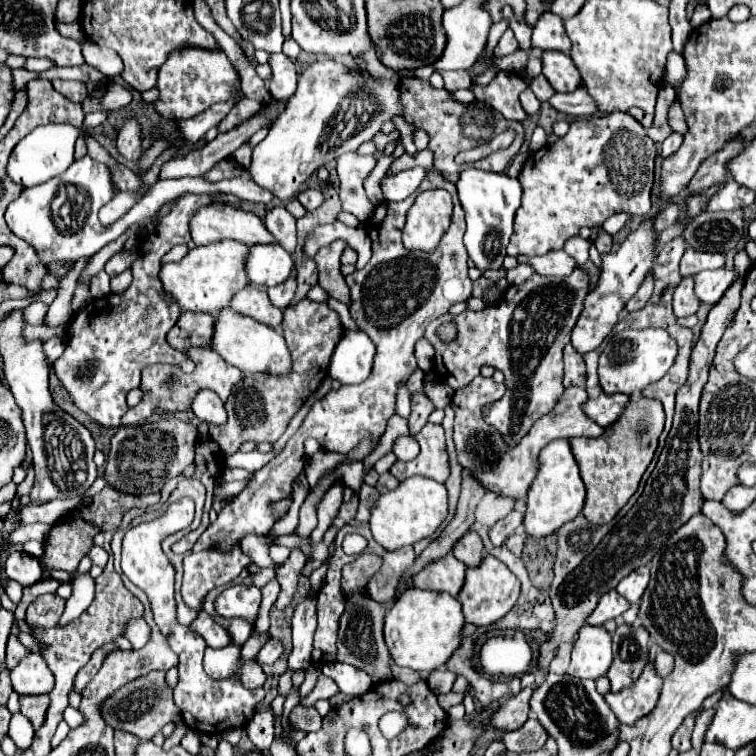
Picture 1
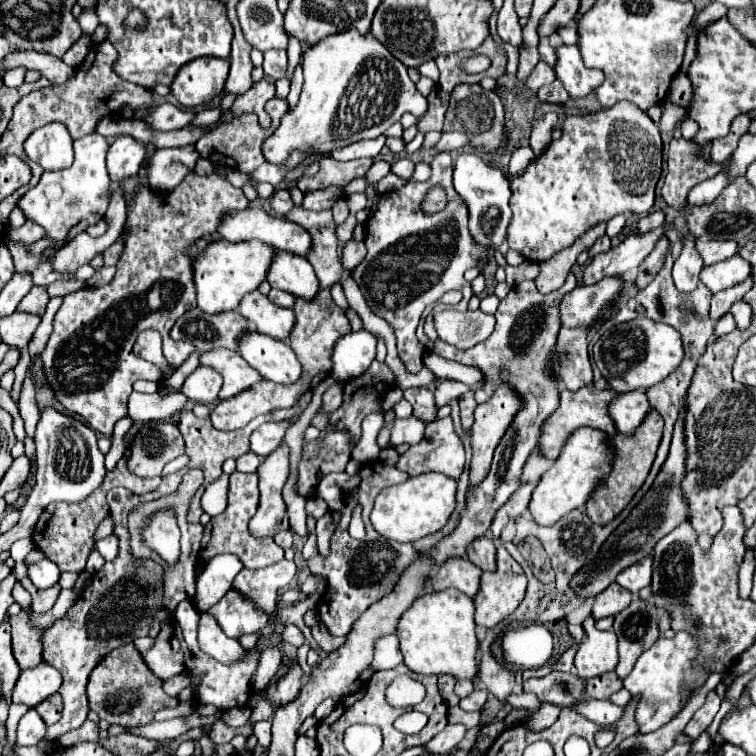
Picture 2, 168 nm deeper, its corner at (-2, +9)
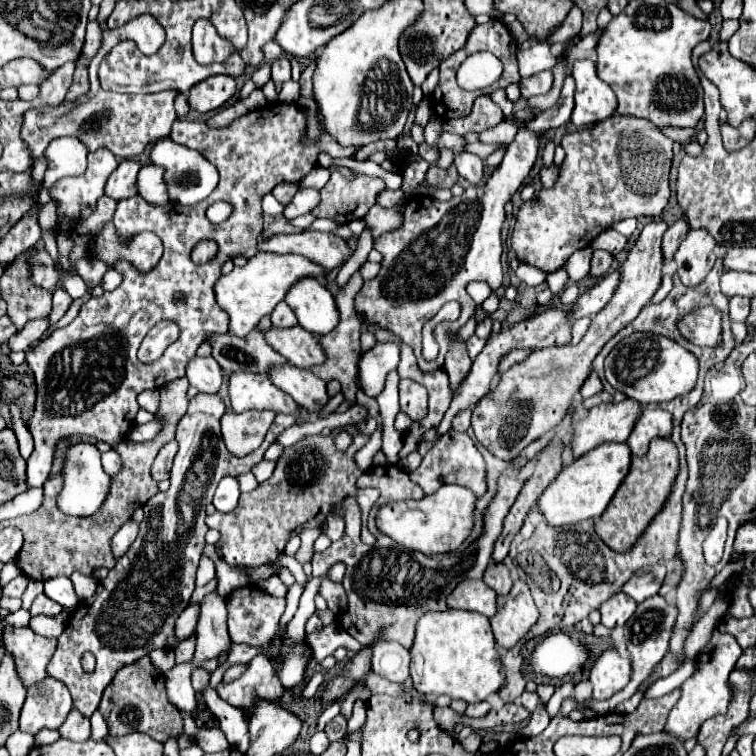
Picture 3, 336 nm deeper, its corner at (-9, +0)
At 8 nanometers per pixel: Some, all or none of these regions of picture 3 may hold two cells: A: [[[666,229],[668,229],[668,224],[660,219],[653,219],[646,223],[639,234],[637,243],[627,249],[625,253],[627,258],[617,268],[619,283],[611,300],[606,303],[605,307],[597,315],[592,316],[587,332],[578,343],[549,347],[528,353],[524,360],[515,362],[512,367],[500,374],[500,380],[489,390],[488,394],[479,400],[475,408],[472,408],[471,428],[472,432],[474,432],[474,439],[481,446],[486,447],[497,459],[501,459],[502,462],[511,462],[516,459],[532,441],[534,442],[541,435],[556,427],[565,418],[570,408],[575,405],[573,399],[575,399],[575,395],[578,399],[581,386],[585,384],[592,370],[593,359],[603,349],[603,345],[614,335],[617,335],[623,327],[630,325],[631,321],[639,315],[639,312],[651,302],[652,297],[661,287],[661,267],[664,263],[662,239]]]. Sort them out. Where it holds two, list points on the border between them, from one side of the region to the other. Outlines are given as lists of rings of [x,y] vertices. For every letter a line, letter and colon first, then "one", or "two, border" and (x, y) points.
A: one

